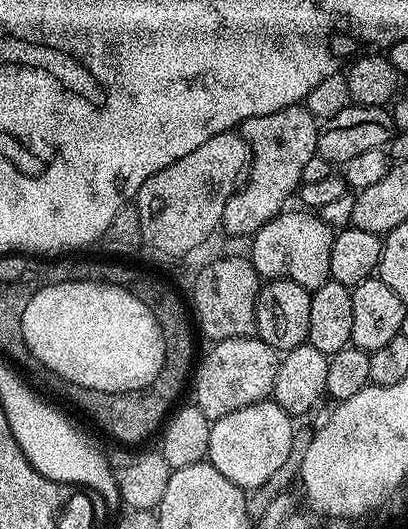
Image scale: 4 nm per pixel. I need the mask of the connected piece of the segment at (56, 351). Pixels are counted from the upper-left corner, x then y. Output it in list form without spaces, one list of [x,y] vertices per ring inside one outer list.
[[[55,283],[34,292],[25,314],[26,339],[32,342],[32,348],[28,350],[29,356],[33,360],[36,358],[46,370],[53,371],[53,376],[91,391],[142,391],[150,387],[164,364],[164,338],[160,332],[160,323],[155,320],[152,311],[141,301],[139,294],[131,295],[125,287],[114,283]]]

